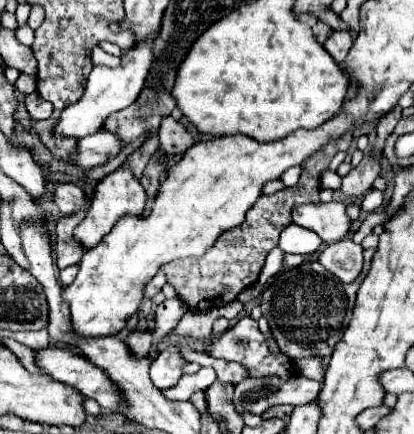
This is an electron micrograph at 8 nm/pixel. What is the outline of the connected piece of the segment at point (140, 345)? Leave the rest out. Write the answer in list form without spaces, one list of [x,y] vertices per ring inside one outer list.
[[[131,331],[127,337],[125,337],[125,345],[131,349],[131,353],[135,357],[145,357],[151,349],[151,343],[153,343],[153,335],[151,333],[141,333],[141,331]]]

